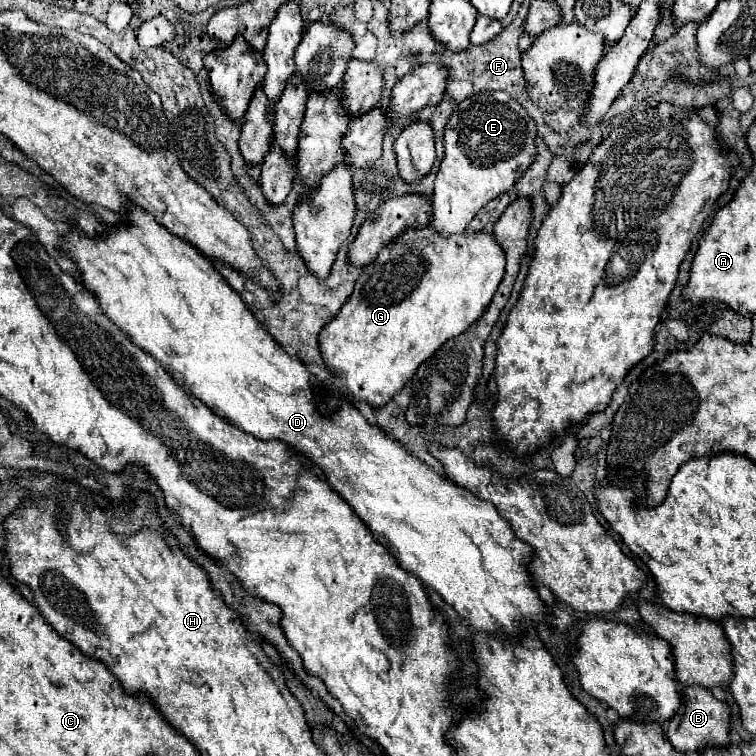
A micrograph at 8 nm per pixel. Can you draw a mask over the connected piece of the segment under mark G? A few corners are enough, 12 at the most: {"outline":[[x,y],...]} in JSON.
{"outline":[[405,230],[321,330],[353,404],[383,406],[483,316],[493,234]]}

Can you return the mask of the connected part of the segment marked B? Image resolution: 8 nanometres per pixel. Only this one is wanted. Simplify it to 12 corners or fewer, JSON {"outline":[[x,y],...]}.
{"outline":[[685,686],[667,722],[679,752],[729,744],[729,706]]}

